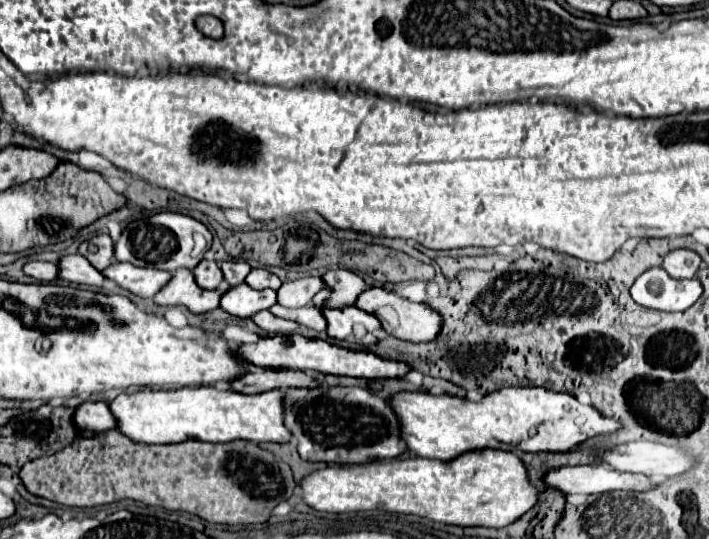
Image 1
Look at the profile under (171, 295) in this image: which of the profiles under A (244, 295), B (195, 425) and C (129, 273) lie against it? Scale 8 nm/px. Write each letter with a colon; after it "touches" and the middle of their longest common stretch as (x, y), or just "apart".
A: touches (220, 297)
B: apart
C: touches (163, 287)

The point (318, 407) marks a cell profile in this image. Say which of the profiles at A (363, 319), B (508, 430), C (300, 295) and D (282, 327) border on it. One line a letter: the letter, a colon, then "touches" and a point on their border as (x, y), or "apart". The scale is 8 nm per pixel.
A: apart
B: touches (400, 424)
C: apart
D: apart

